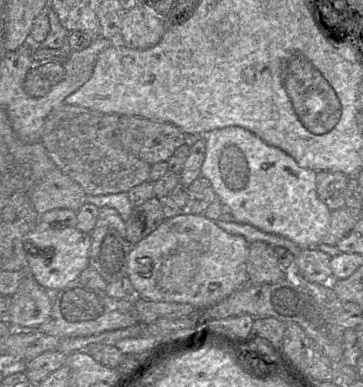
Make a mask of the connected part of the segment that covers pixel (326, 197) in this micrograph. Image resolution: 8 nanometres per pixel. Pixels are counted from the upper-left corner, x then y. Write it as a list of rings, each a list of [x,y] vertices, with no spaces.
[[[330,170],[317,171],[317,195],[331,211],[345,207],[347,178],[342,172]]]

